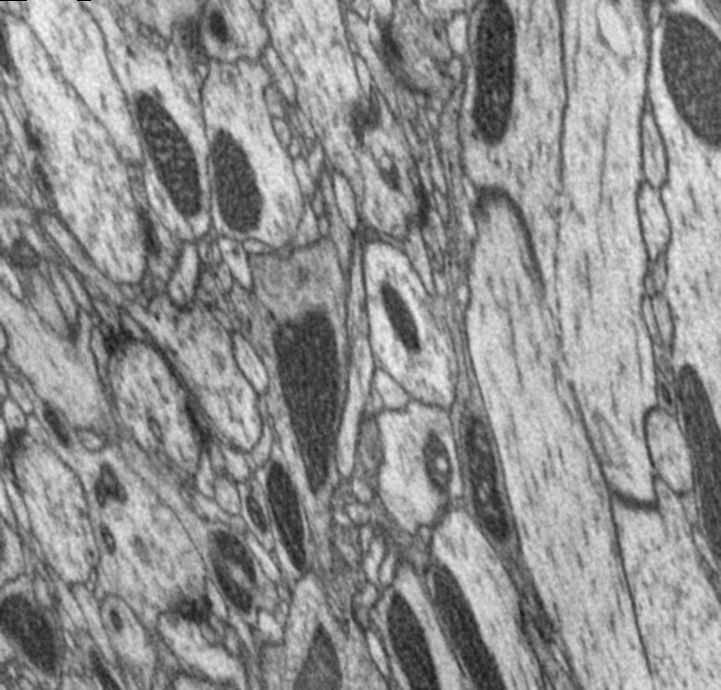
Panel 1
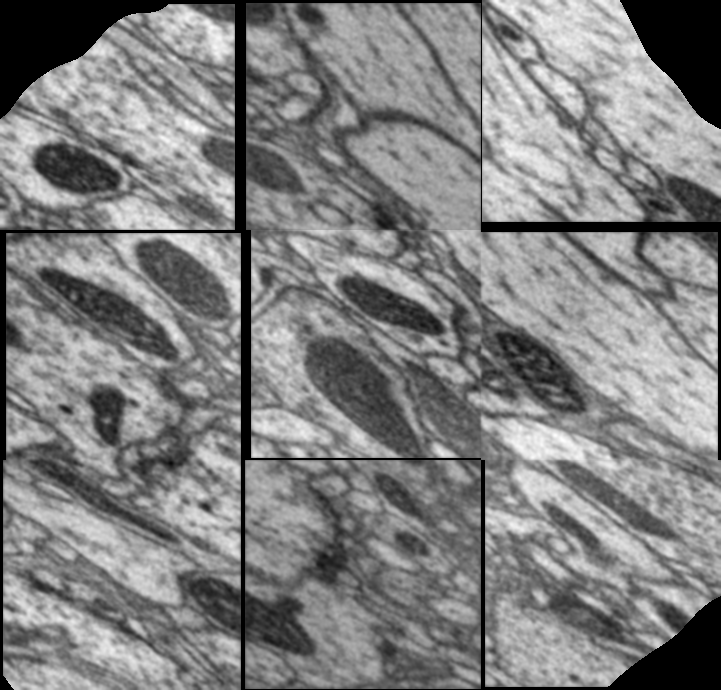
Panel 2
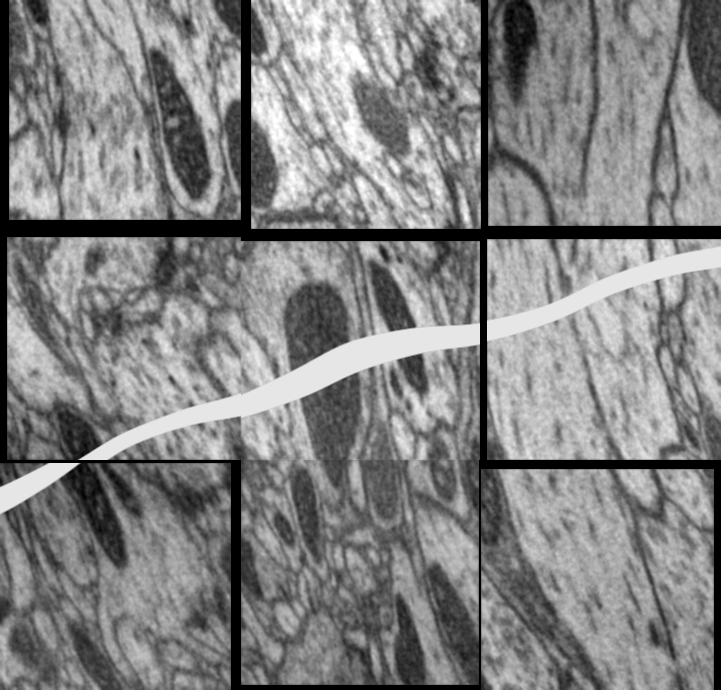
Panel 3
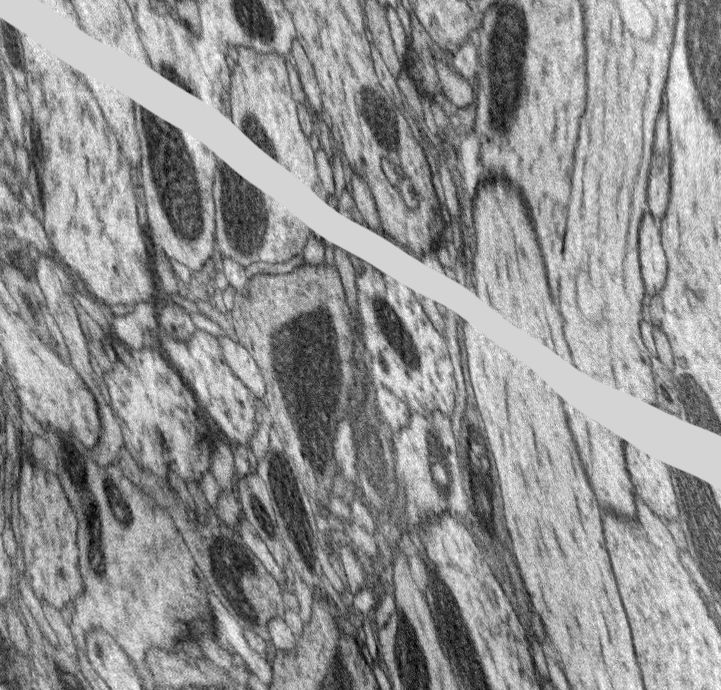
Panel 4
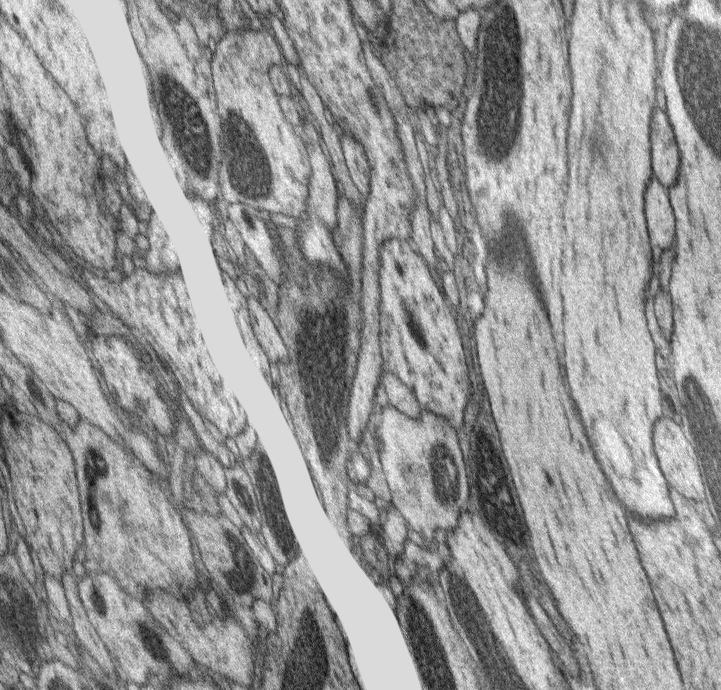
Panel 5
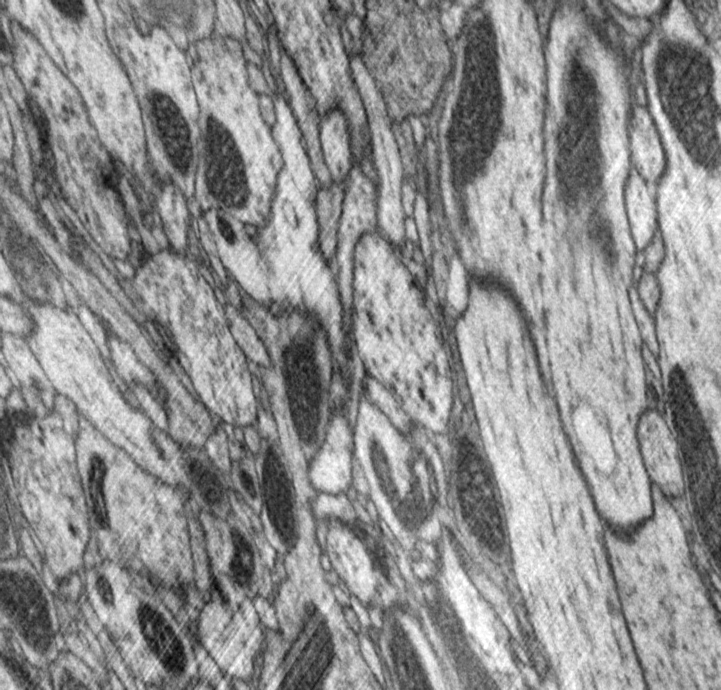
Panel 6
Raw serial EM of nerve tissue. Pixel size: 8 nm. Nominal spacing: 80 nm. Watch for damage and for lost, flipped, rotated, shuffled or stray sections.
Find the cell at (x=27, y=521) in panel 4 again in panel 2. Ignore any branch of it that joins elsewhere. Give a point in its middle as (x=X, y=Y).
(x=228, y=650)

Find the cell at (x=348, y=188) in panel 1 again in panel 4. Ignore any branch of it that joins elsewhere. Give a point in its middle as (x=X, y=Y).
(x=409, y=353)

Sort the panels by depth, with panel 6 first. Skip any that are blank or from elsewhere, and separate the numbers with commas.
6, 5, 1, 4, 3, 2

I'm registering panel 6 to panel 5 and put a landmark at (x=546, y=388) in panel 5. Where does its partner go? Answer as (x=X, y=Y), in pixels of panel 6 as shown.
(x=535, y=388)

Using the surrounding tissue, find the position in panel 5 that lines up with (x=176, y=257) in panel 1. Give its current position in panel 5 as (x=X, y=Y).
(x=159, y=245)

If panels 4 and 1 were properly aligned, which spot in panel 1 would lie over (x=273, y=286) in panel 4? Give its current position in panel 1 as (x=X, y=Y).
(x=276, y=275)

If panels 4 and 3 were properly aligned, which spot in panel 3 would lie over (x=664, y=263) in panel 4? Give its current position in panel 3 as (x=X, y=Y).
(x=671, y=246)

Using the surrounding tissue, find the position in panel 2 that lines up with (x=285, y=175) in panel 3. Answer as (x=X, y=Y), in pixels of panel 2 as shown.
(x=215, y=277)

